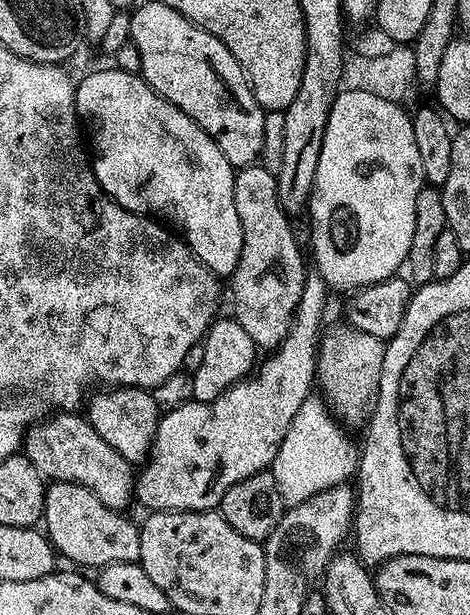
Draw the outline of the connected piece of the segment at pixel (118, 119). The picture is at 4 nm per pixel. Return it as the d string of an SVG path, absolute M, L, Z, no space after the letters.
M110 68L89 74L75 87L75 111L85 122L89 134L97 183L108 197L129 211L152 219L176 221L183 228L181 236L195 252L196 259L209 267L216 277L230 278L241 259L243 242L241 219L237 219L237 203L233 203L235 169L229 159L221 155L221 147L213 143L211 136L200 125L193 123L185 111L173 107L173 103L157 95L140 74Z

